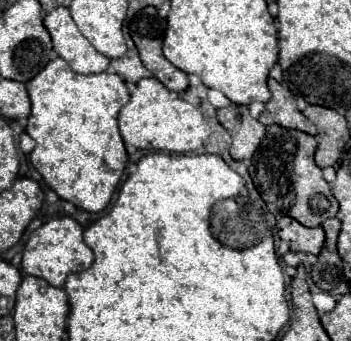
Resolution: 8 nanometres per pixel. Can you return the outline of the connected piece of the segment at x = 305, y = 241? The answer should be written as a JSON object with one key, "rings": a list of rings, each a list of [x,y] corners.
{"rings":[[[283,215],[279,218],[277,225],[277,234],[282,241],[286,241],[290,245],[292,251],[306,251],[312,255],[318,255],[324,241],[326,241],[326,233],[324,227],[304,227],[300,225],[296,219]]]}

